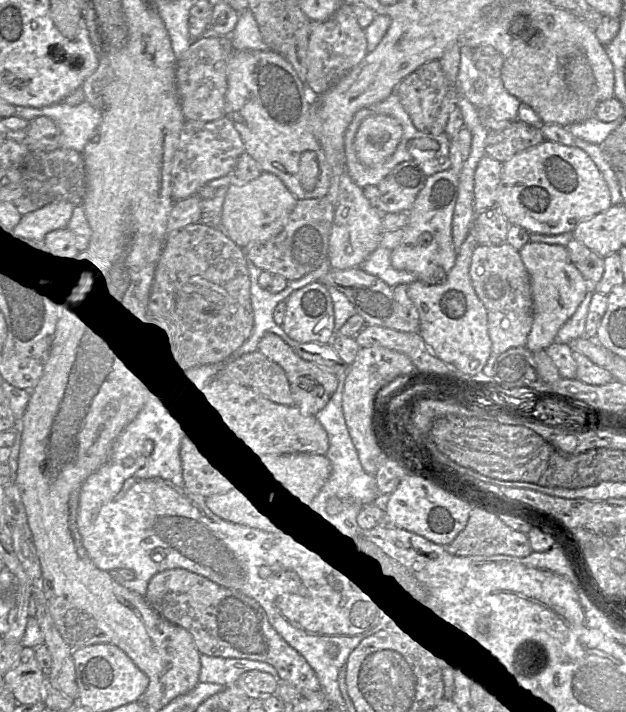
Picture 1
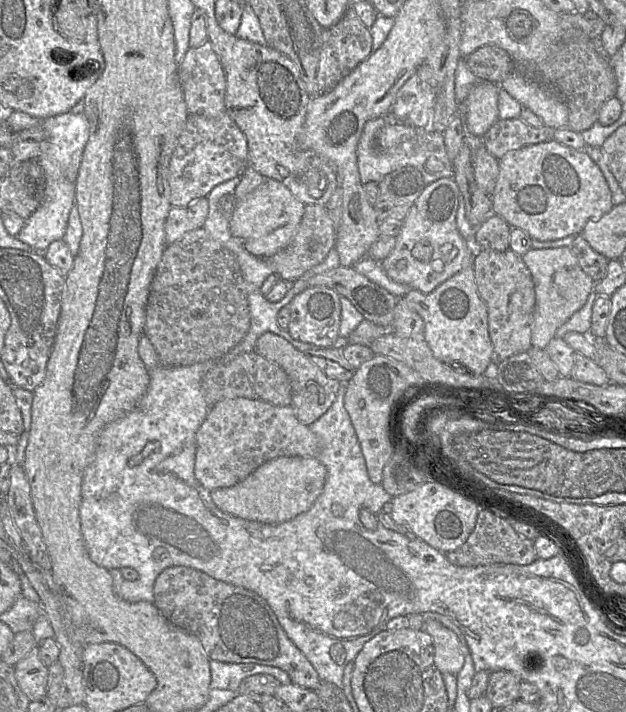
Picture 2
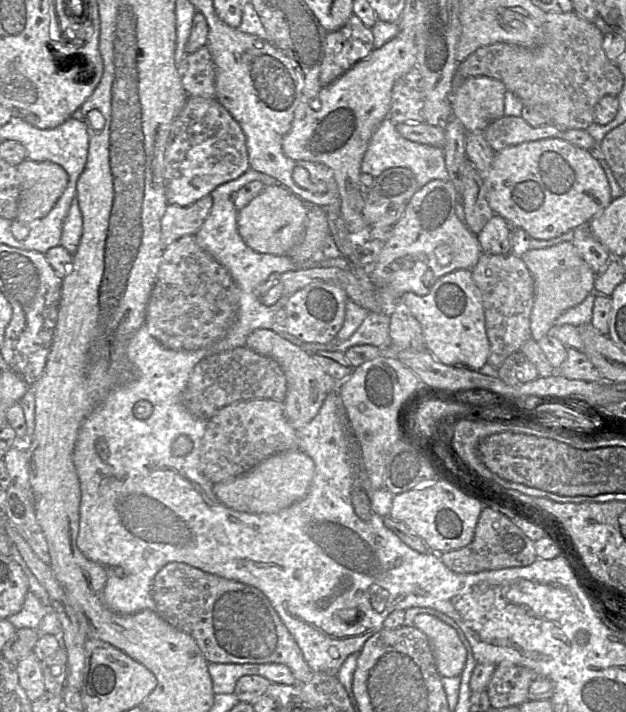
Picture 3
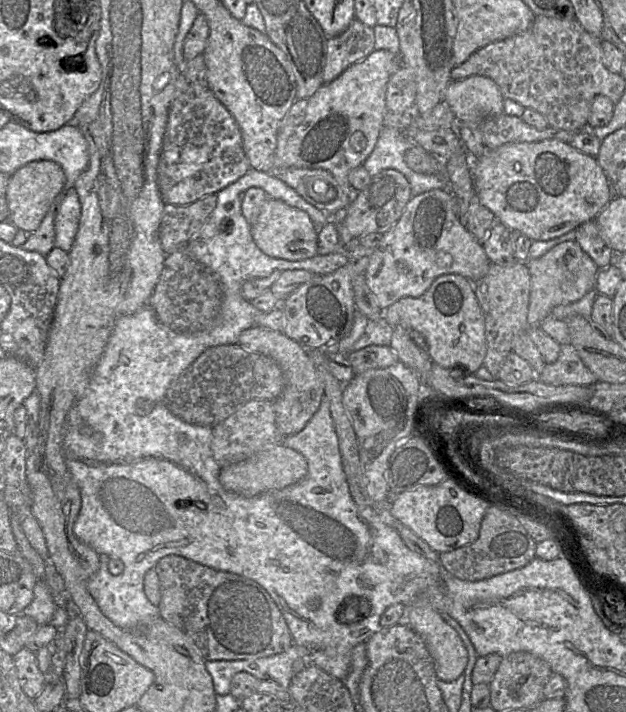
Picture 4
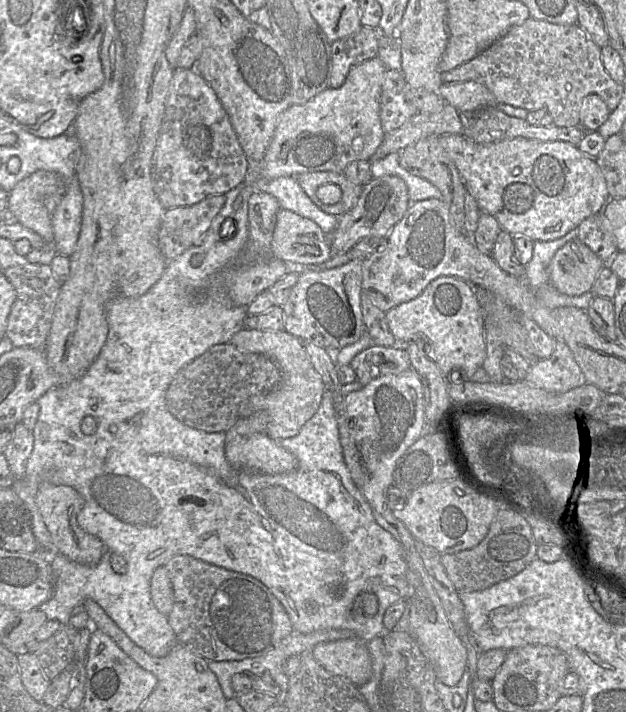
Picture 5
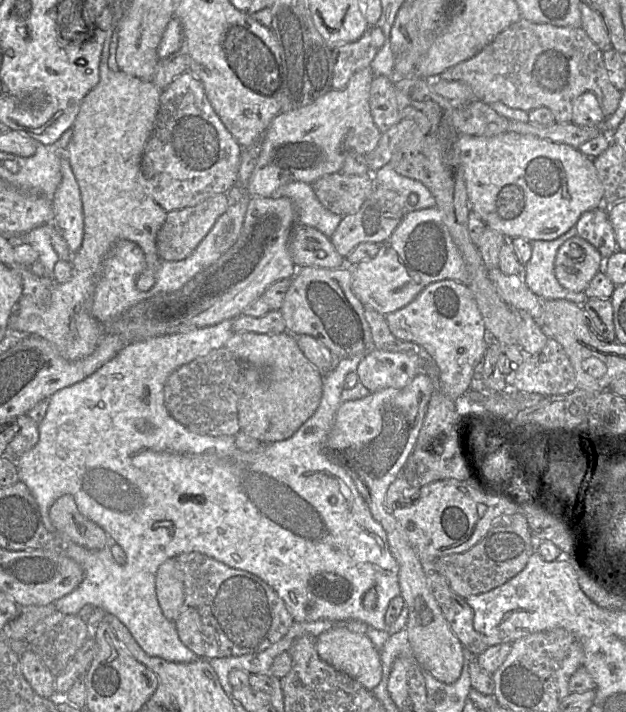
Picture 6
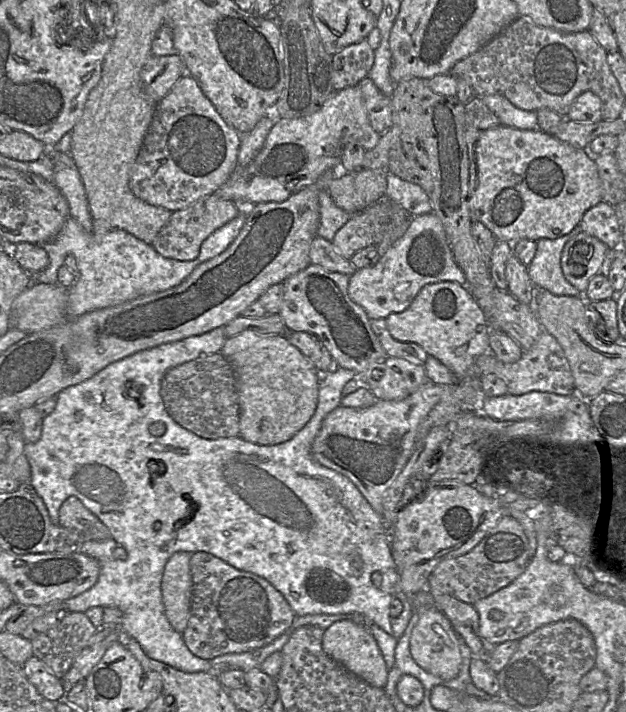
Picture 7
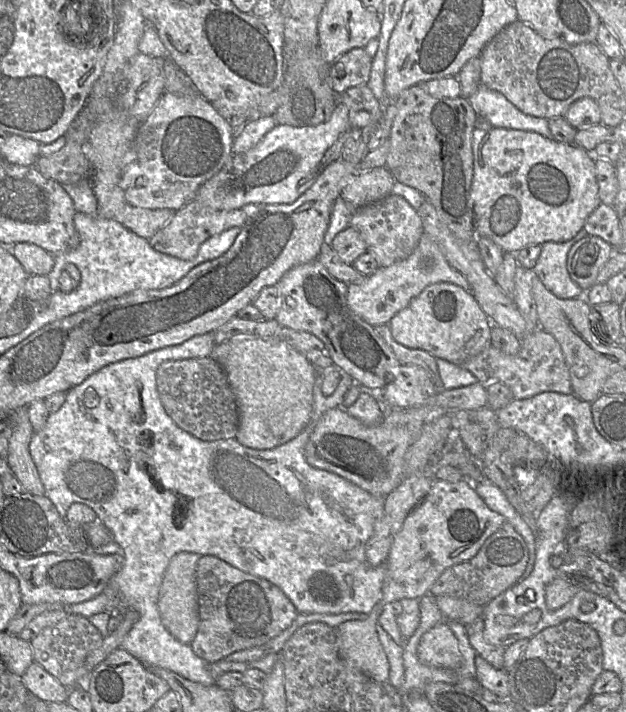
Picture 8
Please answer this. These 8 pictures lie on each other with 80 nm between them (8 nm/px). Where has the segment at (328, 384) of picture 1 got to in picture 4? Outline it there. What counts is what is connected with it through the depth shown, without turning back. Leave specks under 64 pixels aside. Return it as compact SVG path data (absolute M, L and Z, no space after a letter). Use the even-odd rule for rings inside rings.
M253 326L244 330L238 344L248 352L270 356L277 362L285 378L285 388L275 401L275 421L284 437L299 433L319 409L325 394L324 380L311 360L308 351L283 331L276 331L263 326Z

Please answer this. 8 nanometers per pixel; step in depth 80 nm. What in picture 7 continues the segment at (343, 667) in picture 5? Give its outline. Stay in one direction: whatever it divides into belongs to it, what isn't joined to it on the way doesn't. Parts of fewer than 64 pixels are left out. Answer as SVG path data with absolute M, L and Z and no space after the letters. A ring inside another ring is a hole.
M348 620L336 621L324 630L322 648L329 657L371 686L385 687L389 669L375 638L367 627Z

